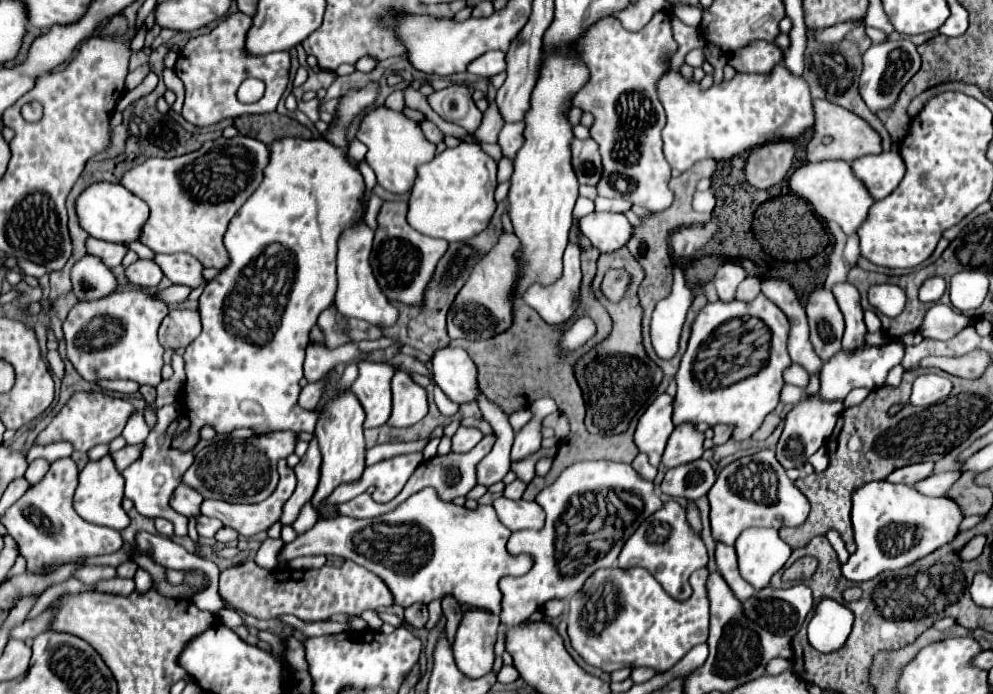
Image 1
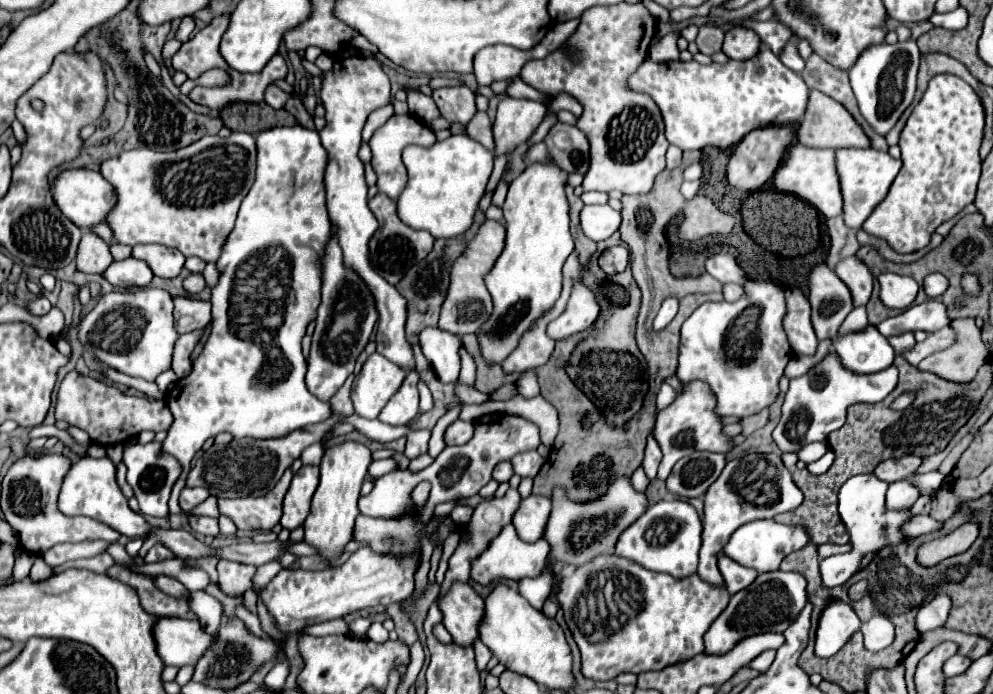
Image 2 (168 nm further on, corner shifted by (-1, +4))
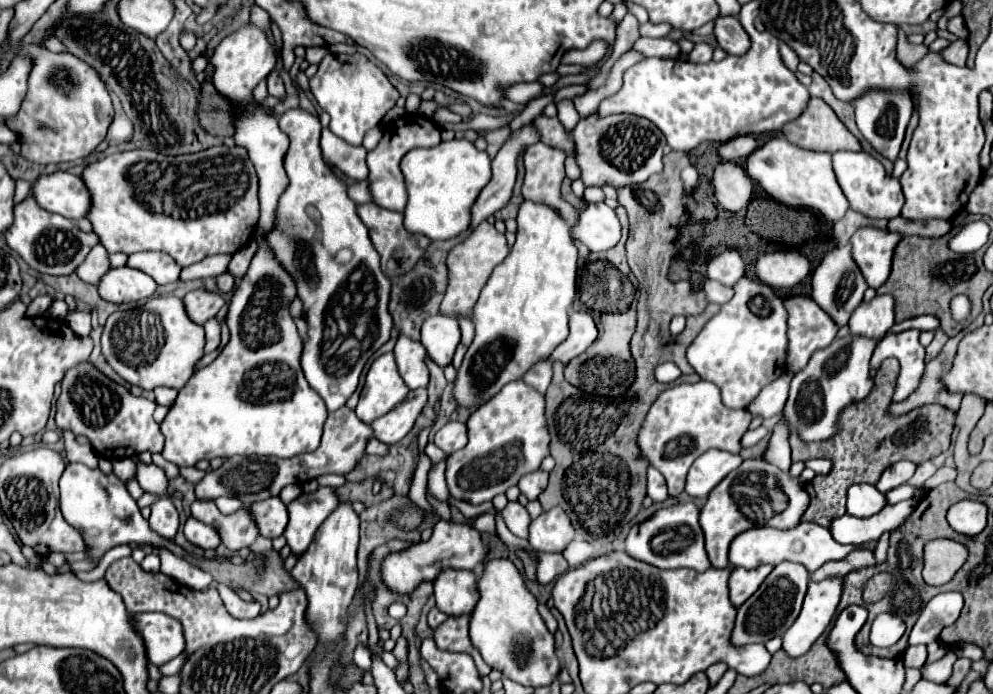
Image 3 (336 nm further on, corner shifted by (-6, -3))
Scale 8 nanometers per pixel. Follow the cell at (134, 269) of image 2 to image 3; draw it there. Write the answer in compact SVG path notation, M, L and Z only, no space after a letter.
M131 267L109 269L97 285L99 297L115 305L149 299L155 293L155 289L157 283L147 273L141 273L139 269Z

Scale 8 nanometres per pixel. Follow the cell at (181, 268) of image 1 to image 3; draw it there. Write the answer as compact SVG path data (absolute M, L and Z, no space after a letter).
M133 253L127 257L127 267L139 269L155 279L157 285L175 283L179 279L181 267L165 253Z

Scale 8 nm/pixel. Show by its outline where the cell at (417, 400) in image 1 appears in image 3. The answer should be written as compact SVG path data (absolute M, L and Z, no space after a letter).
M427 389L409 391L409 395L397 407L393 407L381 419L375 419L371 423L373 437L387 445L399 443L413 429L425 403L427 403Z

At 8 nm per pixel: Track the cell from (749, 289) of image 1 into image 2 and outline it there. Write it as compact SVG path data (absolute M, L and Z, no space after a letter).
M726 284L724 286L724 300L726 302L738 300L742 294L744 294L744 286L740 286L740 284Z

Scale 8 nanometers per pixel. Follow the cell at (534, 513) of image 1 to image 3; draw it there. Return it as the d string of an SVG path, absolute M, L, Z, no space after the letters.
M553 507L553 511L541 513L537 519L531 521L529 527L529 543L535 549L547 553L563 553L573 537L575 529L561 507Z

